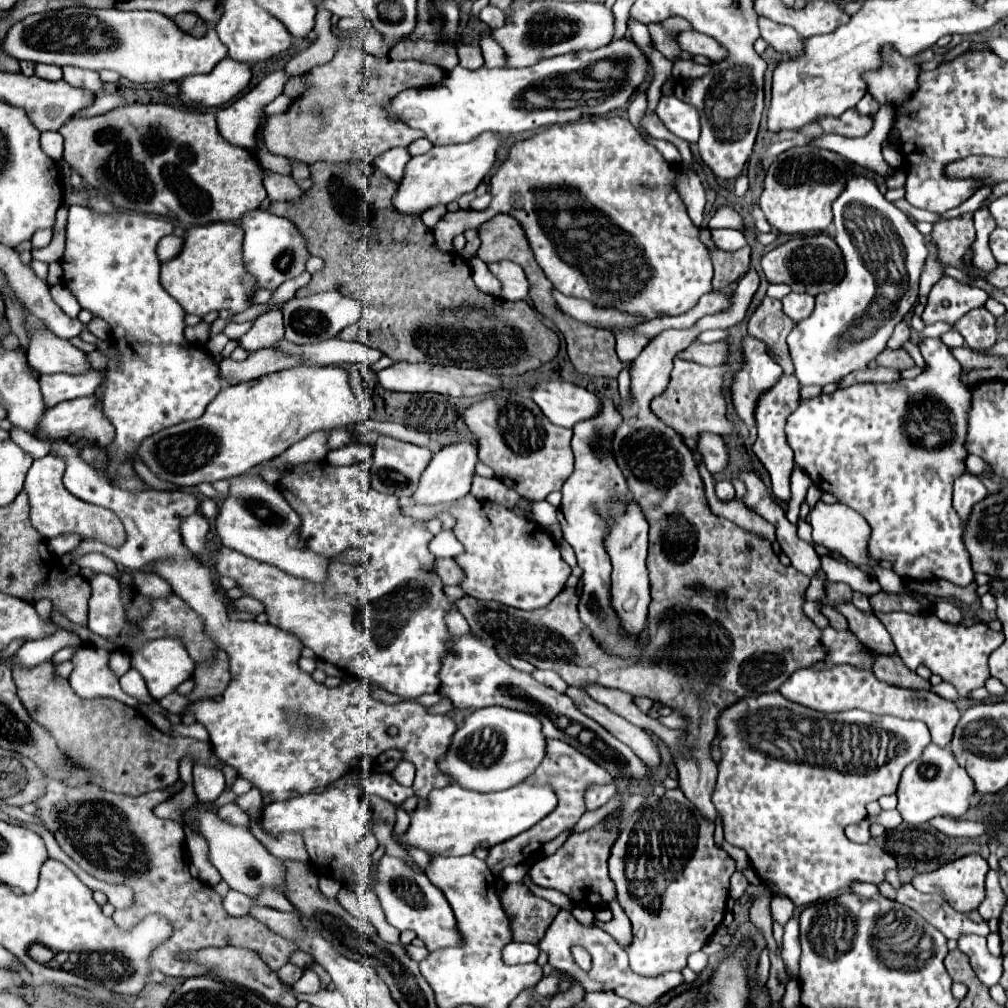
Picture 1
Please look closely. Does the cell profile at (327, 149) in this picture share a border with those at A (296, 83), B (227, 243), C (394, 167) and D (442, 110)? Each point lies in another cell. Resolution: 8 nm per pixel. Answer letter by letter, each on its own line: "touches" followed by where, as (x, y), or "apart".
A: touches (304, 88)
B: apart
C: touches (385, 151)
D: touches (404, 90)

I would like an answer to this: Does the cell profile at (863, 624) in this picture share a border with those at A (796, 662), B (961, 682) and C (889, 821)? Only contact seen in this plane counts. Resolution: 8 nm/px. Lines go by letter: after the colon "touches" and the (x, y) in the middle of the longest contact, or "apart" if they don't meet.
A: apart
B: touches (887, 632)
C: apart

